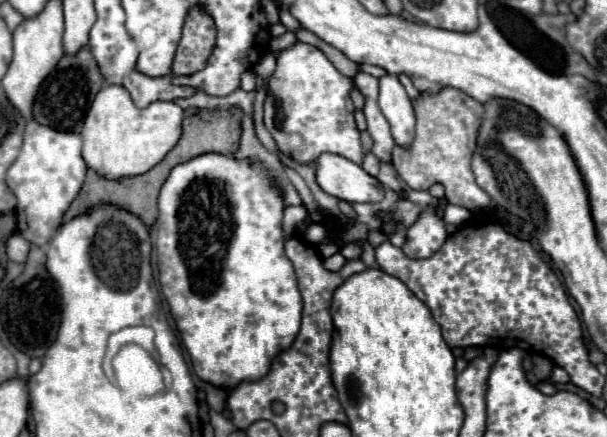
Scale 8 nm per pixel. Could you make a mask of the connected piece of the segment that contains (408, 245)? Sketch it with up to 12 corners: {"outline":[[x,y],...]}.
{"outline":[[428,206],[408,228],[402,250],[428,258],[448,234],[436,206]]}

